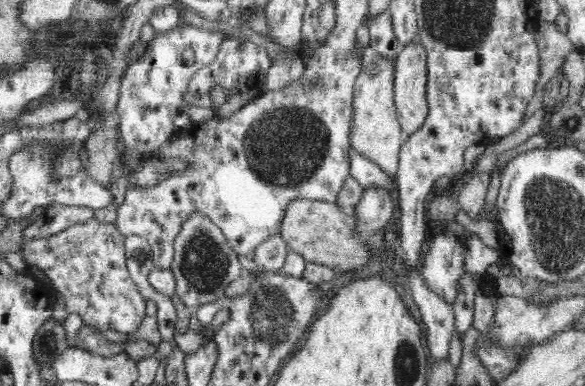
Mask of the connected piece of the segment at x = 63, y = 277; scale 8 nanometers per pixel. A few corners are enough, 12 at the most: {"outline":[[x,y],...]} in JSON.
{"outline":[[76,222],[24,262],[96,332],[136,333],[146,299],[116,223]]}

